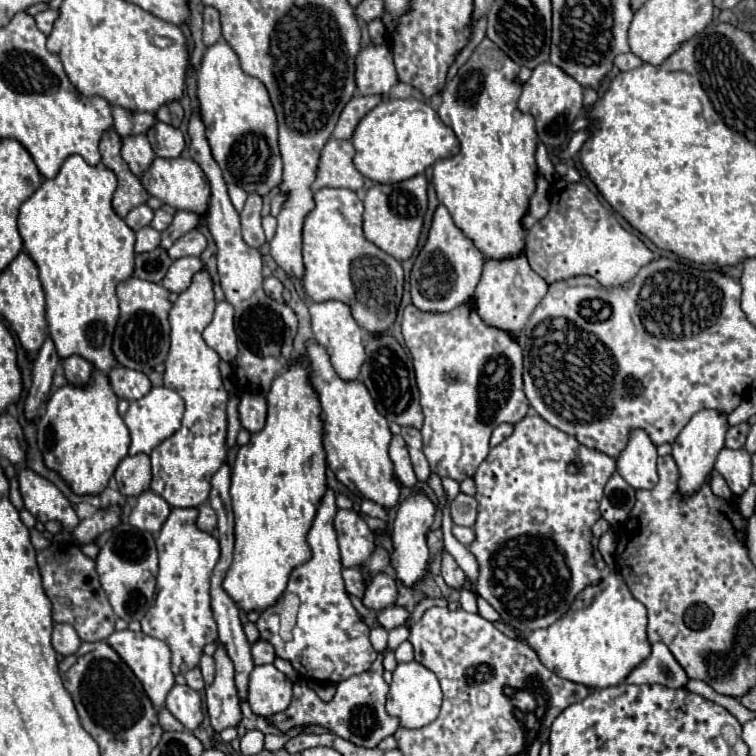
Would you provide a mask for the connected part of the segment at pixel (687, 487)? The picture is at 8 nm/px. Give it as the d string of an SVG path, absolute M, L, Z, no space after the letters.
M700 410L690 418L690 422L682 428L678 438L672 442L672 456L680 468L678 488L682 494L694 494L704 484L704 480L712 474L716 456L724 448L724 436L728 428L730 428L728 418L720 410Z

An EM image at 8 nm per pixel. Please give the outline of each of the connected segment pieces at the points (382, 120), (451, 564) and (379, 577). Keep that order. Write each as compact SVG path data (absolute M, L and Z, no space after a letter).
M384 100L372 108L356 126L354 136L354 166L358 172L380 184L394 184L422 174L436 160L454 156L460 150L456 134L436 112L420 100Z
M448 552L442 554L442 578L454 590L462 590L466 582L466 574L462 572L462 568L454 562L454 558Z
M376 574L370 584L366 586L366 594L364 594L364 606L372 608L372 610L382 610L388 608L390 604L394 604L398 598L398 584L390 574Z

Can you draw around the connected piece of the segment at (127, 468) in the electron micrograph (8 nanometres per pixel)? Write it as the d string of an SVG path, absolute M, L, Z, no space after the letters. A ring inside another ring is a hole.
M136 454L136 456L126 456L114 474L120 494L124 496L140 496L150 488L152 472L150 472L150 458L146 454Z

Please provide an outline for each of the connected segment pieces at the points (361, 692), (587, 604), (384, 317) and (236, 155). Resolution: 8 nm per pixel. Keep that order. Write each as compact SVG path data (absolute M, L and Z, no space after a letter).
M375 627L370 629L369 635L374 649L378 651L378 658L370 670L356 674L348 680L342 680L330 702L322 702L310 686L294 684L294 698L292 698L290 706L284 712L272 714L268 718L268 724L276 726L283 734L296 726L322 726L322 728L330 730L332 734L336 734L356 746L364 746L364 748L376 748L386 736L392 736L398 730L400 720L390 716L384 708L388 684L382 678L382 672L384 672L382 651L386 647L384 643L387 643L388 632L383 627Z
M610 572L598 584L586 586L568 612L552 626L530 632L526 644L536 648L540 662L560 678L588 688L606 688L624 682L630 670L648 658L646 624L644 604L630 594L620 572Z
M320 188L314 194L314 202L316 206L308 212L302 231L306 294L314 302L340 300L352 308L352 316L362 328L368 332L388 332L402 300L404 274L400 262L364 238L364 208L356 192Z
M218 40L204 52L204 58L200 62L196 76L198 76L200 112L202 112L202 120L206 124L206 136L208 136L210 148L212 148L212 156L224 172L224 180L228 184L236 184L236 186L244 188L246 192L258 192L260 196L266 196L282 180L276 112L272 108L266 86L258 78L246 74L240 68L238 54L232 50L232 46L226 40Z

